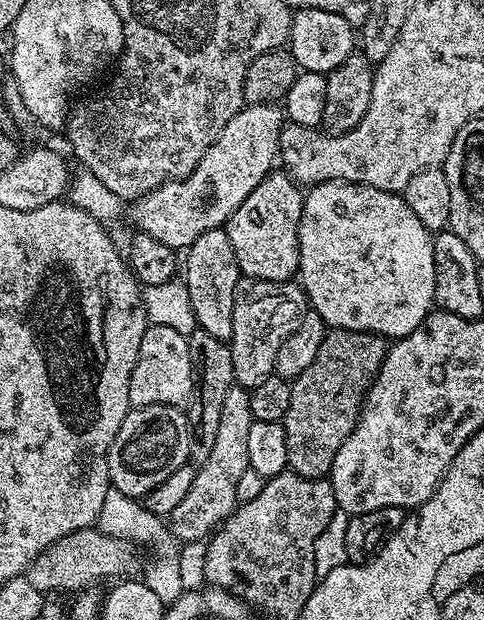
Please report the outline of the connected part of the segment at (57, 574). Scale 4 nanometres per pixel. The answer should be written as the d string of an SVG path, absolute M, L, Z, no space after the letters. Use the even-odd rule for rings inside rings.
M97 528L77 530L40 552L40 556L36 556L30 566L28 577L32 588L41 590L46 596L50 596L53 590L59 590L62 594L71 593L70 595L86 592L105 578L118 580L129 575L126 573L134 566L134 550L136 551L135 543L126 538L117 538Z

